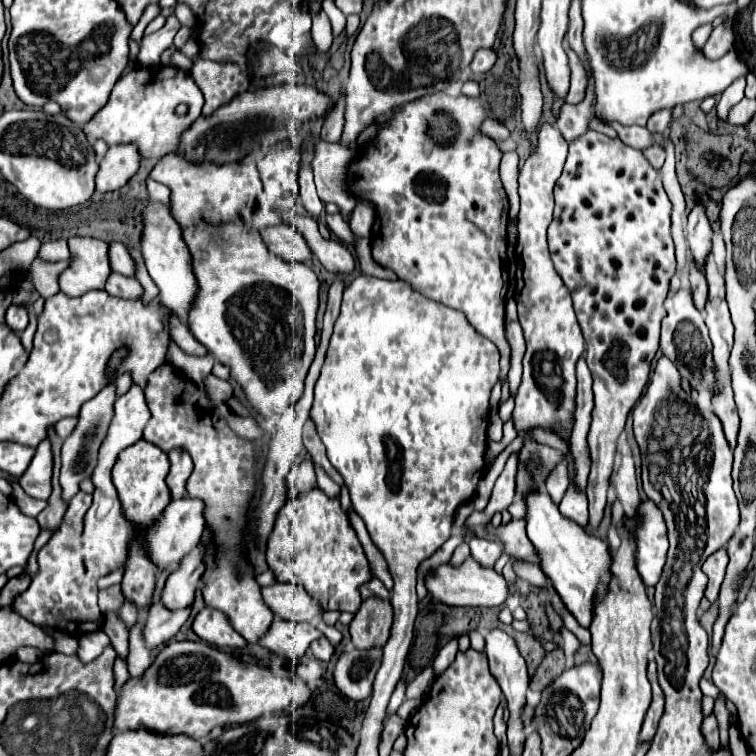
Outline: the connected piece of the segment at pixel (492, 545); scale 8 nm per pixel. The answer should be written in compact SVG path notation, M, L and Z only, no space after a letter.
M471 537L469 545L471 545L471 557L477 559L483 567L493 567L497 557L501 555L501 547L491 539Z

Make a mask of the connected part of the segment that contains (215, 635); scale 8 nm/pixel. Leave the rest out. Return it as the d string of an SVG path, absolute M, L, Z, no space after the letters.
M209 607L197 613L193 621L193 631L199 635L199 639L215 647L245 647L247 645L245 639L241 639L241 635L237 635L237 631L233 631L233 627L225 623L225 615Z

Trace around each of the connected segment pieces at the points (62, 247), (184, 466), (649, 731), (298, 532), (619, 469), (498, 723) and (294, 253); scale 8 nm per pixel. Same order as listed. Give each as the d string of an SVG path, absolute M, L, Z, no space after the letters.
M57 239L57 241L43 243L41 249L39 249L39 257L45 259L45 261L67 261L69 259L67 241L65 239Z
M171 449L167 455L169 455L169 461L171 461L167 485L171 489L173 499L181 499L187 493L185 485L187 485L191 471L193 471L193 461L191 461L191 457L185 449Z
M651 681L651 685L653 685L653 701L649 705L649 711L647 711L645 721L643 721L643 727L641 727L639 745L643 745L643 743L649 743L651 745L651 741L655 737L655 731L657 731L657 723L659 723L659 719L663 715L663 703L665 703L663 691L661 691L661 687L659 687L657 681Z
M321 489L309 491L309 495L285 503L279 510L267 541L265 561L277 581L305 589L323 611L355 613L361 603L359 587L371 579L367 557L339 499L329 499Z
M619 453L617 459L619 459L619 463L617 463L615 471L611 473L609 483L615 489L615 495L621 501L621 505L625 509L625 515L629 519L633 519L637 515L637 505L641 503L639 491L637 491L637 477L635 477L633 457Z
M502 699L493 719L494 734L499 741L500 747L507 746L507 735L506 735L507 726L503 719L504 710L506 706L507 706L506 700Z
M287 223L265 227L261 231L261 237L263 237L267 249L285 261L303 263L313 257L305 239L301 239L301 235L297 235L297 231L293 231L293 227L289 227Z

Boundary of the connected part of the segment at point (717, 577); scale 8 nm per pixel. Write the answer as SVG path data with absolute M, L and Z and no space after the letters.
M719 549L719 551L715 551L713 555L709 555L707 561L701 565L703 573L709 577L707 587L705 587L705 597L707 597L711 603L719 597L719 587L721 587L721 583L723 583L723 579L725 579L727 563L729 563L727 551L725 551L725 549Z

